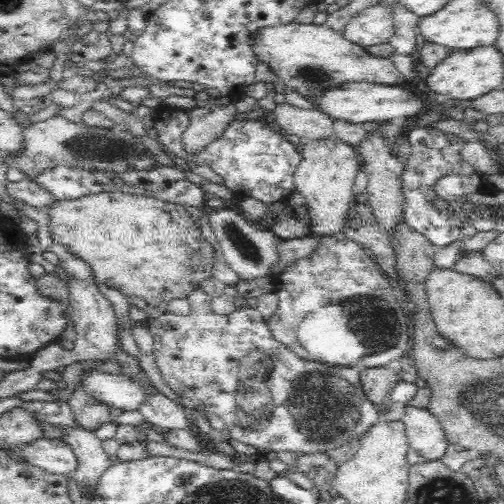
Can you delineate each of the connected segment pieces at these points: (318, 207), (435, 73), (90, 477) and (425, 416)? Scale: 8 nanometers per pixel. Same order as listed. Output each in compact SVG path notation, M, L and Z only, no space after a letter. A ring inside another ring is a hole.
M335 133L305 141L300 151L301 159L294 171L293 182L310 207L308 223L316 236L334 236L347 228L346 214L357 203L352 185L361 170L360 155L354 145L341 140Z
M491 46L472 48L468 51L453 51L445 56L424 78L426 90L437 94L441 100L474 100L478 96L488 94L501 85L501 57Z
M57 424L59 439L65 442L76 457L76 468L72 475L79 486L91 485L93 480L111 465L103 450L103 442L95 435L74 424Z
M406 406L405 413L399 421L404 425L409 448L413 448L421 458L428 462L434 462L436 460L440 461L442 456L446 454L449 444L445 439L443 428L435 418L432 418L432 416L428 414L426 409Z

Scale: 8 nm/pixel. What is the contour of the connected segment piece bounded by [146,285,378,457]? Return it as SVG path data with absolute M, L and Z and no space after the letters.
M200 285L190 291L186 297L190 305L190 314L174 315L167 312L164 316L156 318L156 320L152 319L146 322L146 326L150 329L150 334L152 334L155 340L153 349L154 360L160 369L162 380L168 384L170 390L174 392L174 396L178 398L178 402L180 402L184 408L204 410L206 413L217 414L221 420L224 421L225 428L229 430L231 438L244 442L244 444L248 444L248 446L254 446L262 456L266 455L270 457L276 451L290 451L301 454L317 450L332 450L340 446L340 444L352 435L362 436L363 432L366 432L371 426L374 426L378 422L375 406L365 399L362 389L360 388L359 372L357 369L328 366L318 361L306 361L296 357L296 355L292 355L292 352L288 351L288 349L272 341L263 316L256 309L248 307L247 305L241 309L236 309L228 315L217 315L213 313L210 308L211 296L207 294L206 290L201 288Z

